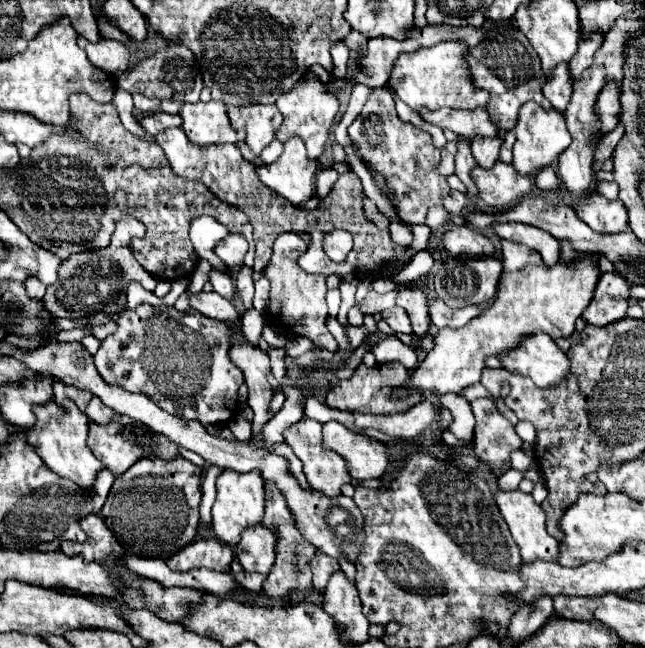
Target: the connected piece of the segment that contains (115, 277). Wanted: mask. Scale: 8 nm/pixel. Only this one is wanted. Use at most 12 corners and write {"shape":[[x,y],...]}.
{"shape":[[122,216],[108,248],[72,254],[44,308],[80,318],[116,302],[130,282],[154,292],[128,244],[146,230]]}

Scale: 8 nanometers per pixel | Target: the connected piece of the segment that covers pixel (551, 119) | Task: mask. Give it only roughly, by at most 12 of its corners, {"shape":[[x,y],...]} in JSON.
{"shape":[[520,108],[514,162],[534,176],[572,140],[564,114]]}

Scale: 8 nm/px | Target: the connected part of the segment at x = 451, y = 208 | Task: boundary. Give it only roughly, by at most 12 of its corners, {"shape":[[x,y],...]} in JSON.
{"shape":[[450,190],[442,198],[450,214],[462,214],[466,194]]}

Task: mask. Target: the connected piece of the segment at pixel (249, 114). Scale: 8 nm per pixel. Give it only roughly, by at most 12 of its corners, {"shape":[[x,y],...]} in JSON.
{"shape":[[272,106],[228,108],[258,156],[274,140],[282,114]]}

